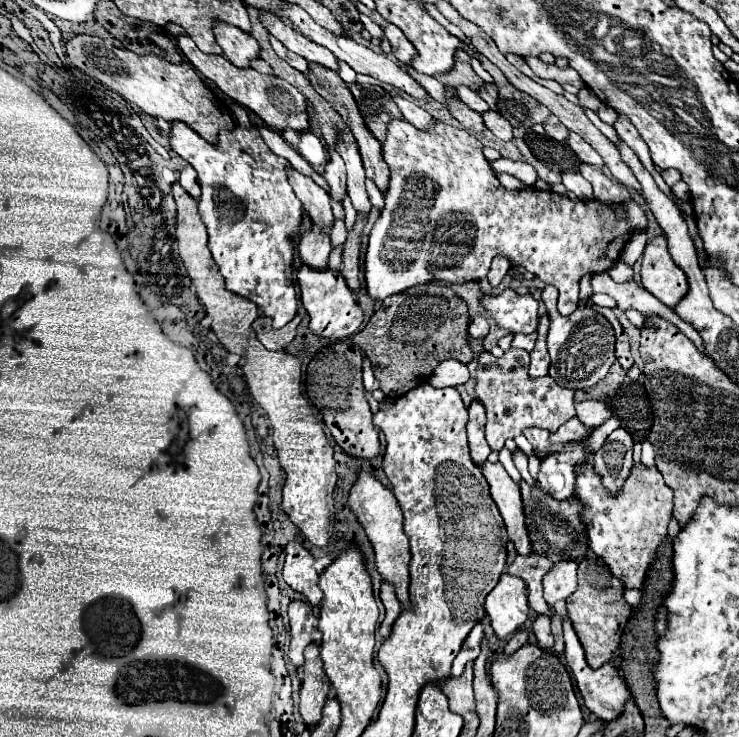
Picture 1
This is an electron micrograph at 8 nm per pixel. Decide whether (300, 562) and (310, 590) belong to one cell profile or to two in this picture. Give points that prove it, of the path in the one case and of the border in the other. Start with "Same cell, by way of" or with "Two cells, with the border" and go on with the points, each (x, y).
Same cell, by way of (291, 577)

